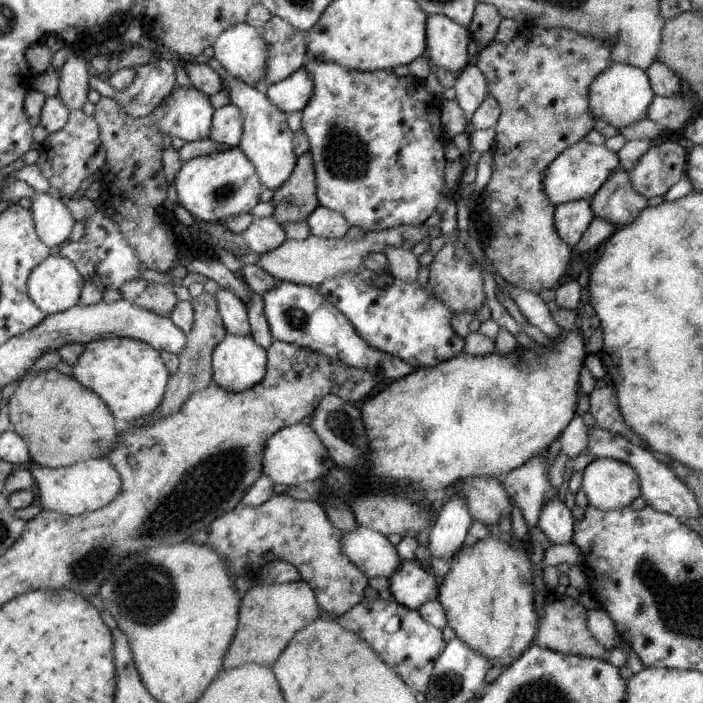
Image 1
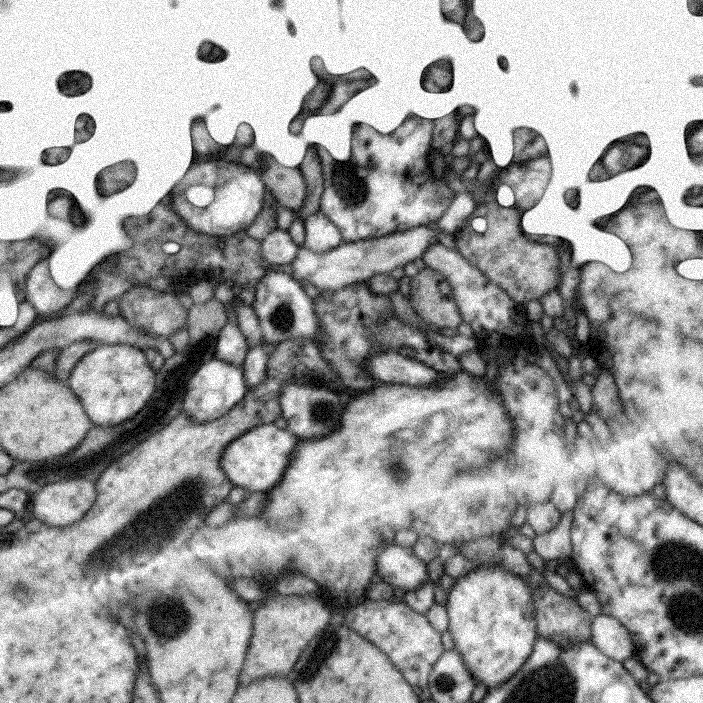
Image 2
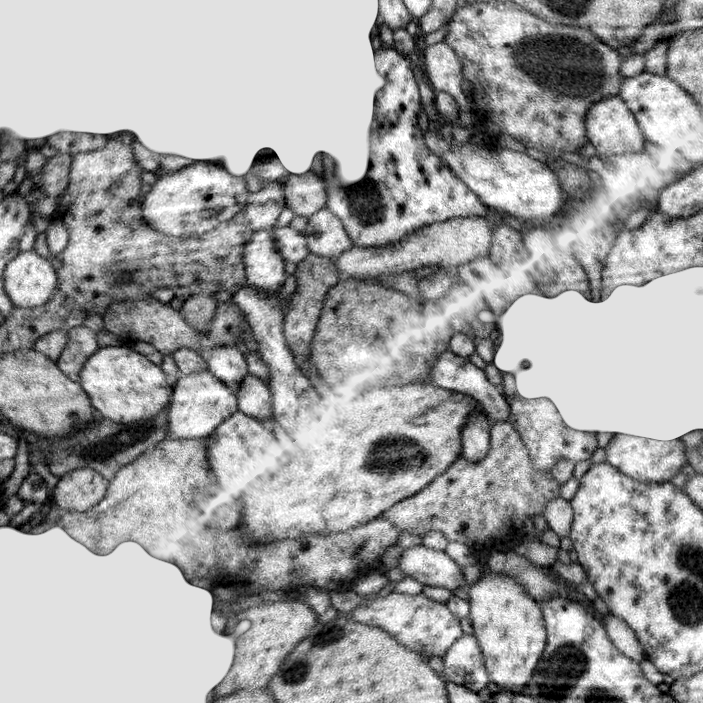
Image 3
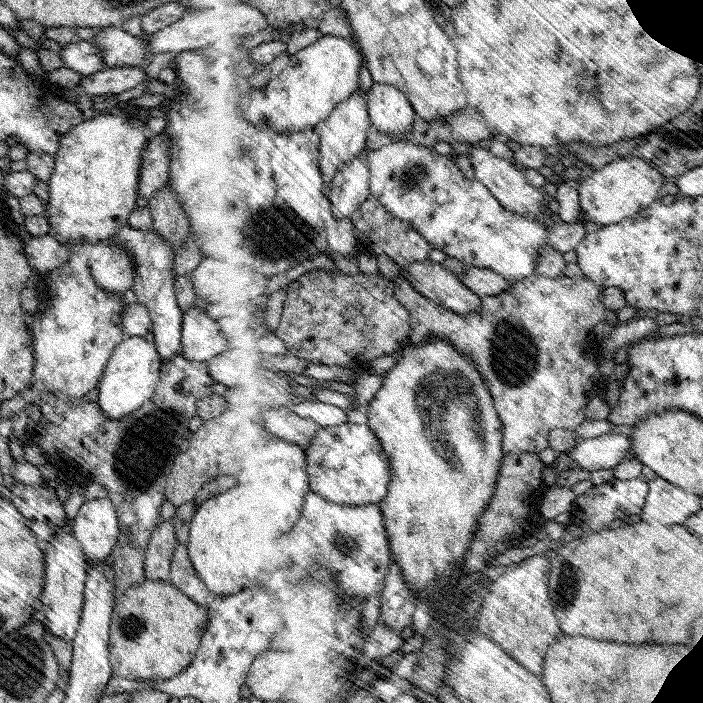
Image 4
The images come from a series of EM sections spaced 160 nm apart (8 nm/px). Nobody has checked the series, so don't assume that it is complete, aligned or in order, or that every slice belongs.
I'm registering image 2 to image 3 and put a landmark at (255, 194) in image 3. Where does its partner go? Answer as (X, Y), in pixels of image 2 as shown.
(264, 196)

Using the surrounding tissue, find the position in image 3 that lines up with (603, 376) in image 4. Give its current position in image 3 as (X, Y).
(511, 547)

